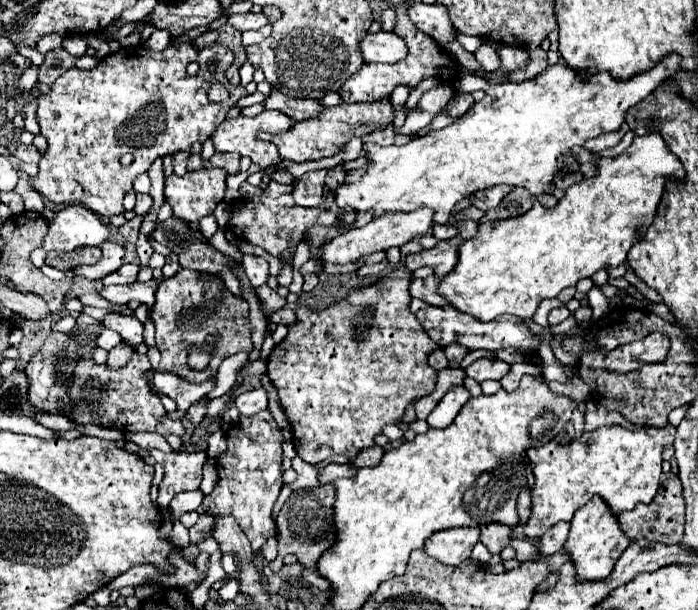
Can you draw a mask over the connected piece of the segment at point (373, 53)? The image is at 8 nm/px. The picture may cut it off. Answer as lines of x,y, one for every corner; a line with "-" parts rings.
395,32
367,34
367,38
361,42
361,52
365,62
395,64
407,56
407,44

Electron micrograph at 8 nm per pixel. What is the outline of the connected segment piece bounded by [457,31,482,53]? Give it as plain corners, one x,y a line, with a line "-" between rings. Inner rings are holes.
457,31
457,40
468,52
475,52
482,44
482,39
476,36
467,36

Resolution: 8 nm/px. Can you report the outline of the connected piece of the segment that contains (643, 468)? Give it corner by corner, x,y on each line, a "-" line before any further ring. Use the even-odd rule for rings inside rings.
567,422
565,428
569,442
563,444
559,438
545,446
529,448
527,456
535,464
535,486
533,486
533,514
525,524
525,534
529,538
539,538
545,530
561,520
571,520
575,510
587,504
595,494
599,494
611,508
613,514
631,510
637,502
651,502
659,490
661,478
661,454
665,446
673,445
675,428
671,424
663,428
645,426
639,430
629,430
623,426
603,426
583,438
583,446
575,440
573,424

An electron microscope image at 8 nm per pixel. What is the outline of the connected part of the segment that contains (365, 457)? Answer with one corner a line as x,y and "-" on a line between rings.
371,446
367,450
363,450
363,454
359,454
359,458
355,458
355,462
351,462
353,466
357,468
363,468
363,466
377,466
383,458
385,450
379,448
379,446

